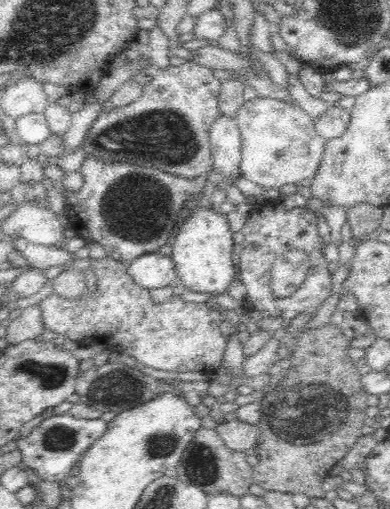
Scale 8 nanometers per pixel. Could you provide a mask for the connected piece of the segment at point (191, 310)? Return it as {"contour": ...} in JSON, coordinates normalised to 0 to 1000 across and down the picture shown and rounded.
{"contour":[[[269,503],[259,511],[231,513],[231,527],[244,536],[251,552],[244,580],[218,580],[197,591],[174,591],[162,583],[131,580],[110,589],[90,609],[110,609],[113,640],[121,648],[138,650],[151,658],[172,658],[174,664],[238,666],[244,674],[259,674],[274,686],[292,686],[328,699],[346,701],[359,721],[392,721],[403,729],[454,729],[485,733],[582,733],[597,745],[603,764],[623,745],[613,735],[587,731],[574,717],[577,684],[587,660],[574,658],[562,644],[562,635],[572,629],[572,619],[556,611],[531,607],[523,595],[479,593],[467,582],[438,582],[413,599],[397,599],[390,591],[382,570],[362,566],[341,554],[326,525],[285,503]]]}

